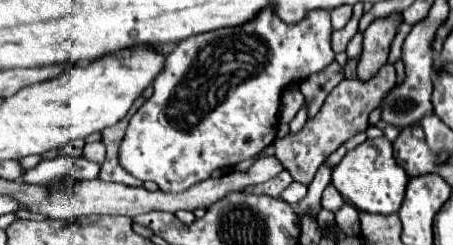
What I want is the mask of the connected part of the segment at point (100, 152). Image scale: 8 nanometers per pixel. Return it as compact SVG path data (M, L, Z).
M93 142L93 144L85 144L83 148L83 156L91 162L99 162L103 164L105 162L105 146L103 142Z

